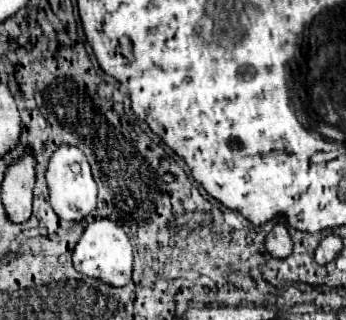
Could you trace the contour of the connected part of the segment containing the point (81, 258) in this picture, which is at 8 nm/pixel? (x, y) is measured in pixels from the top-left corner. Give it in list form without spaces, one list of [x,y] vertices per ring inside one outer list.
[[[107,217],[93,219],[85,227],[85,233],[73,251],[73,265],[77,271],[95,277],[99,281],[105,281],[113,287],[127,285],[131,281],[131,269],[133,269],[133,247],[123,227]]]

